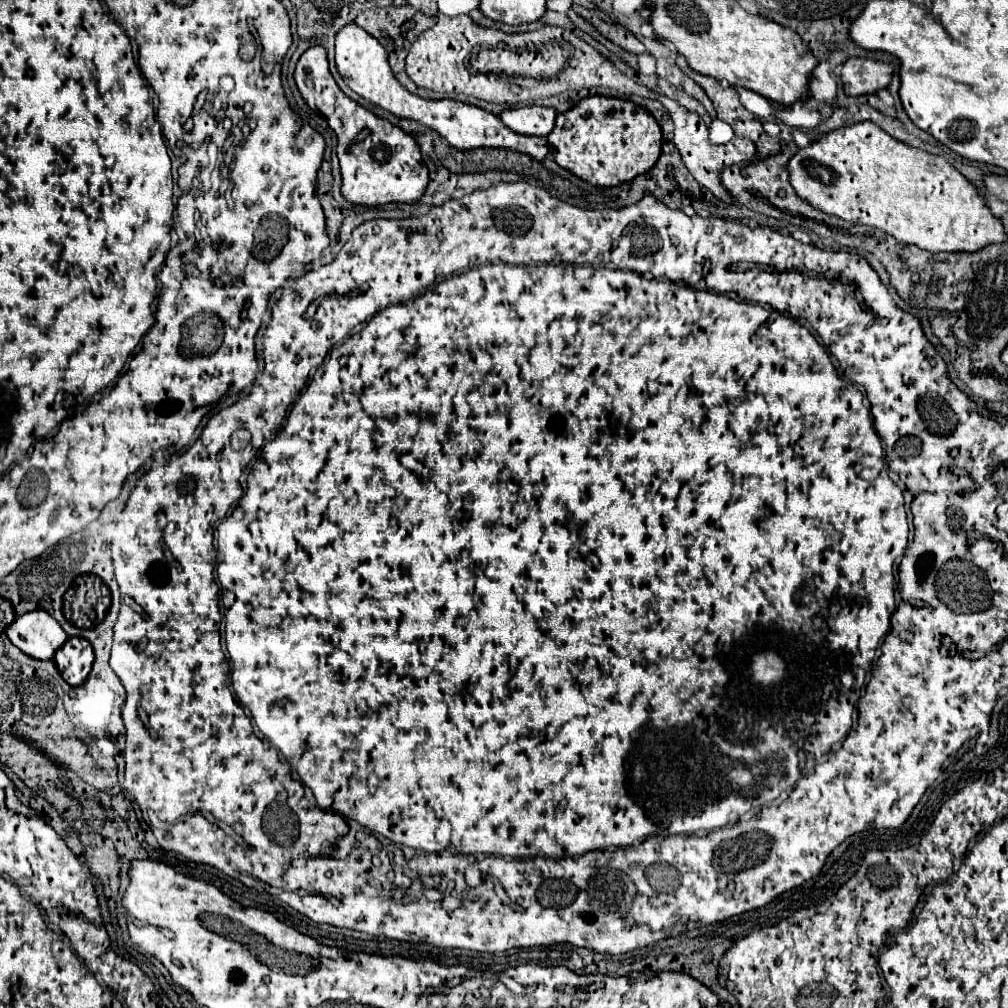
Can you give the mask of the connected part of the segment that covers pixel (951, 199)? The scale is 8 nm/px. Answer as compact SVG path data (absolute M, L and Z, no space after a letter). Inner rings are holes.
M860 121L850 127L840 127L824 133L818 141L804 149L798 149L788 161L790 185L800 199L808 201L822 213L836 215L850 223L878 227L902 243L916 245L920 249L940 251L976 251L990 243L1004 241L1006 233L998 217L990 215L984 197L976 193L976 187L944 157L934 157L926 151L914 149L876 127L872 121Z

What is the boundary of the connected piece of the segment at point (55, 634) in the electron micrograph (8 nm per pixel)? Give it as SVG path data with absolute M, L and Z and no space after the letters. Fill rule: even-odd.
M30 611L16 617L6 629L8 639L34 659L52 659L54 653L68 641L64 629L44 611Z

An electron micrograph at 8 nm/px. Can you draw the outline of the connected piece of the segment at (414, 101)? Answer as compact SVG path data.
M356 23L346 25L336 35L336 67L338 67L338 73L342 75L344 83L354 93L358 93L360 97L368 99L370 103L382 107L384 111L390 111L396 117L402 117L408 121L418 121L418 123L438 131L456 149L466 151L466 149L478 149L478 147L496 147L496 149L514 149L514 151L526 153L530 157L536 157L538 161L546 157L548 147L546 147L544 137L520 137L518 133L508 131L496 115L492 115L480 107L468 105L468 103L460 103L460 101L452 101L452 99L430 101L430 99L422 99L422 97L406 91L390 71L388 53L382 49L382 45L372 35L368 35Z

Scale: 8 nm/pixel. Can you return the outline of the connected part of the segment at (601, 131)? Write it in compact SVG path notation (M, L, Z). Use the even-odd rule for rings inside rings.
M594 95L556 117L548 147L554 161L572 175L596 187L616 187L654 167L660 157L662 131L656 119L636 103Z

